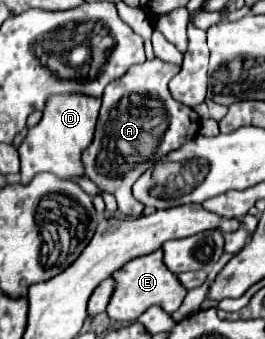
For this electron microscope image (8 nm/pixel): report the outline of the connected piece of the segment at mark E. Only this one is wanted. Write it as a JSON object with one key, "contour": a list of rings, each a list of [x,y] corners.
{"contour":[[[161,250],[129,260],[123,268],[115,270],[111,278],[115,280],[115,288],[107,306],[107,314],[111,320],[117,322],[135,322],[153,304],[161,306],[165,312],[175,312],[181,306],[183,298],[187,296],[187,290],[179,284],[175,274],[167,272]]]}

